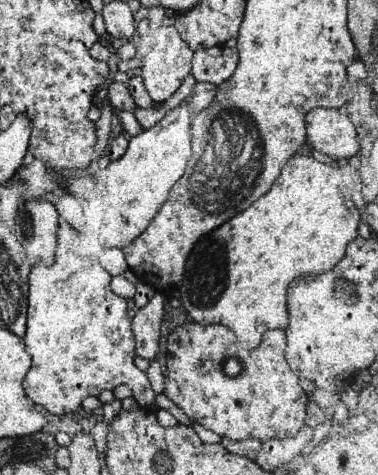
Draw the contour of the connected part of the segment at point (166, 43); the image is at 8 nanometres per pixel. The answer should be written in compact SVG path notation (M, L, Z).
M159 26L159 28L149 30L145 36L137 40L135 48L137 48L137 56L143 58L141 76L145 80L145 88L149 96L153 98L153 102L159 104L181 86L185 76L189 76L191 62L193 62L193 50L183 42L183 38L173 26Z

